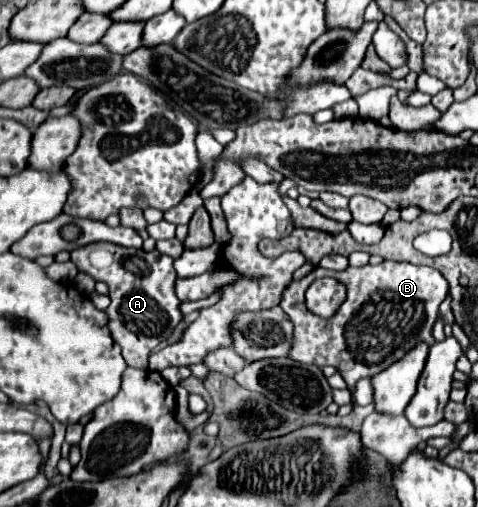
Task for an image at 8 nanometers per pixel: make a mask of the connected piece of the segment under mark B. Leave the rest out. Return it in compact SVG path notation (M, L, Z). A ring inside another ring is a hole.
M382 260L380 264L366 264L366 266L358 266L358 268L348 266L346 270L340 270L340 272L316 266L304 278L292 280L282 292L280 308L290 316L292 324L294 324L294 344L288 352L288 358L292 358L300 364L314 364L318 368L334 366L346 380L348 390L354 392L354 384L360 378L368 378L368 376L374 376L374 374L386 370L390 364L394 364L406 352L410 352L418 342L430 342L430 344L434 342L432 326L438 318L438 308L440 308L440 302L446 298L446 294L448 294L448 282L438 270L428 268L428 266L416 266L410 262ZM324 277L340 278L348 288L346 302L328 320L322 320L322 318L314 316L312 312L308 312L306 304L304 304L304 292L308 290L308 286L317 278Z

